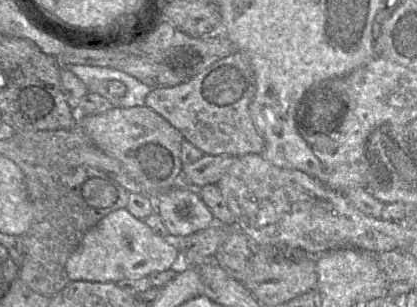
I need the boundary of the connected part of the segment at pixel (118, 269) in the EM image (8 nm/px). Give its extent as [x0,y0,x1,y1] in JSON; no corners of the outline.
[66,208,182,283]

